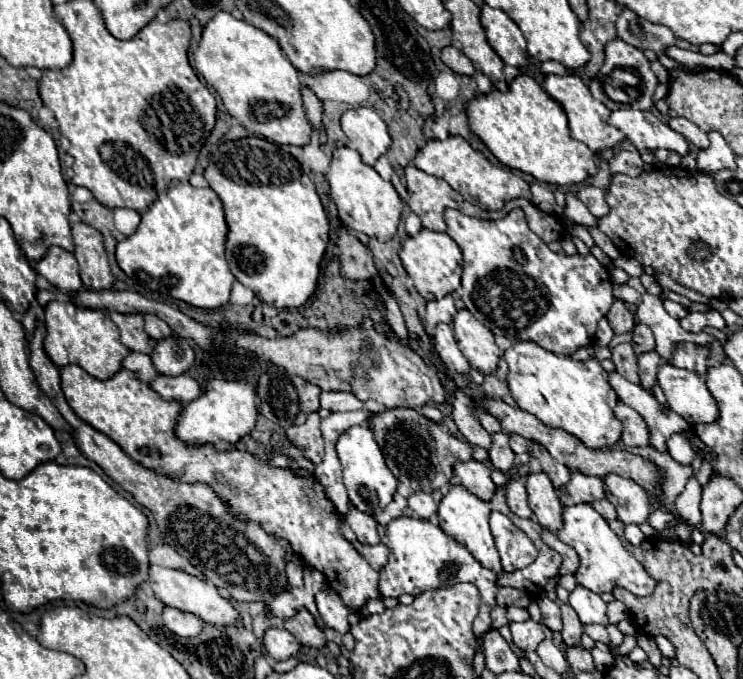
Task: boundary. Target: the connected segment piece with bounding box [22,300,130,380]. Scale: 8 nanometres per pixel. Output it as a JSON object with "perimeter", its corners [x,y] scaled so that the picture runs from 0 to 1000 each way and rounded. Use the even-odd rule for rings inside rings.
{"perimeter":[[[94,442],[92,445],[67,445],[62,454],[57,451],[40,451],[38,459],[32,462],[30,480],[43,489],[48,483],[48,474],[59,468],[62,471],[62,521],[75,539],[92,539],[92,536],[105,536],[113,542],[121,554],[132,560],[145,560],[164,542],[164,530],[172,524],[172,513],[162,504],[162,492],[156,477],[148,471],[145,462],[137,457],[118,457],[118,454],[105,454]]]}

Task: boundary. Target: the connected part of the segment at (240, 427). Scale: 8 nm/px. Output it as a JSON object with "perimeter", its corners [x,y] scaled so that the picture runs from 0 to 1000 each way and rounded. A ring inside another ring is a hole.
{"perimeter":[[[285,560],[275,580],[264,592],[253,592],[245,598],[245,607],[240,613],[234,639],[240,648],[245,648],[250,657],[272,657],[272,654],[318,654],[326,642],[336,639],[336,633],[345,624],[345,595],[342,595],[345,577],[326,560]]]}

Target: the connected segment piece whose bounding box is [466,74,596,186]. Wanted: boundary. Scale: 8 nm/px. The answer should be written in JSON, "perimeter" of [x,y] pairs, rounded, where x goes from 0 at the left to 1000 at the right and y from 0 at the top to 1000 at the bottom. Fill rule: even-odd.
{"perimeter":[[[711,109],[694,112],[681,135],[662,133],[630,150],[630,183],[657,221],[684,247],[716,256],[721,265],[748,274],[781,271],[802,256],[802,230],[783,209],[767,200],[756,156],[743,147]]]}

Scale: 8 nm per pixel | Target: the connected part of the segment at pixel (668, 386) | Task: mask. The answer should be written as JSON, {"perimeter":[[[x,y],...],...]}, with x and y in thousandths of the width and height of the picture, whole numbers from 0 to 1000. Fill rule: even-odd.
{"perimeter":[[[888,536],[886,568],[891,571],[902,601],[926,624],[958,622],[958,616],[964,616],[964,592],[958,592],[948,557],[937,548],[904,536]]]}

